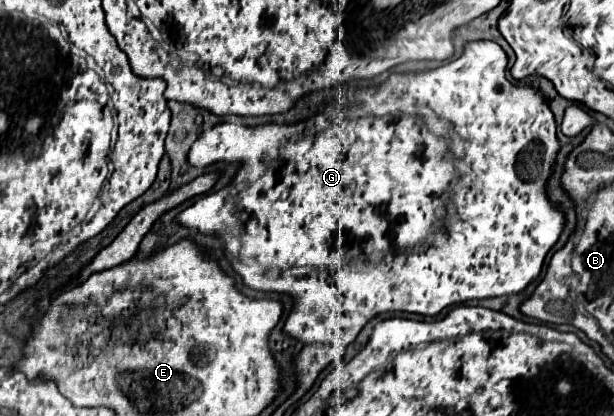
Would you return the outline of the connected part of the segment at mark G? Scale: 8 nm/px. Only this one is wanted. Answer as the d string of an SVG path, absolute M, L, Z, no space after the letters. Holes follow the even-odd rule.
M473 40L473 42L467 42L467 44L465 44L465 50L463 50L463 54L461 54L457 60L453 60L453 62L449 62L447 66L439 66L439 68L433 68L433 70L425 70L425 72L405 74L392 73L386 82L380 84L382 86L358 88L358 102L362 102L358 103L358 120L353 120L353 118L345 116L345 118L343 118L343 122L339 124L342 110L339 108L337 103L335 103L315 114L313 118L307 118L307 120L303 120L303 122L295 122L295 124L275 124L275 122L271 122L271 124L249 127L241 126L241 124L233 124L233 122L219 122L219 124L211 126L209 130L203 130L203 132L197 136L197 140L193 142L193 146L189 148L189 154L187 154L187 160L189 160L189 164L191 164L191 166L197 166L197 168L205 168L205 166L209 166L209 164L217 164L217 162L238 162L240 164L240 168L237 172L237 176L234 177L231 184L227 185L220 191L211 192L208 195L201 196L197 202L195 202L192 206L189 206L187 210L183 210L181 214L177 214L173 222L175 222L175 224L179 224L179 226L183 226L183 228L197 230L197 232L201 232L201 234L206 233L213 234L213 236L221 236L223 242L225 243L225 255L229 261L238 258L238 254L239 260L253 258L255 262L231 262L231 266L233 266L233 270L235 270L235 272L241 276L241 280L243 280L243 284L245 284L245 286L249 286L249 288L253 288L253 290L261 290L261 292L283 292L283 294L293 297L293 302L295 302L295 304L293 304L293 310L291 310L291 314L289 314L289 316L287 316L287 320L285 320L283 334L287 334L287 336L291 336L291 338L299 340L301 344L339 344L339 346L343 346L343 348L345 348L347 344L351 344L351 342L357 338L357 334L361 332L361 328L363 328L363 326L365 326L365 324L367 324L367 322L369 322L373 316L377 316L377 314L383 314L383 312L413 312L413 314L423 314L423 316L435 316L435 314L439 314L443 308L447 308L447 306L453 306L453 304L461 304L461 302L467 302L467 300L481 300L481 298L495 298L495 296L511 296L511 294L519 294L519 292L523 292L523 290L525 290L525 288L527 288L531 282L535 282L535 280L539 278L539 274L541 274L541 268L543 268L543 260L545 260L547 252L553 248L553 244L559 240L559 236L561 236L561 232L563 232L563 228L565 228L565 212L563 212L563 208L561 208L559 204L551 202L551 200L549 200L549 196L547 196L547 182L549 182L549 178L551 178L551 174L553 174L553 168L555 168L555 162L557 162L557 152L559 152L559 140L557 140L557 124L555 124L555 116L553 116L553 112L551 112L551 108L549 108L549 100L547 100L547 98L541 94L541 90L539 90L539 88L535 88L535 86L529 86L529 84L511 84L511 82L507 80L507 76L505 76L507 56L505 56L503 48L501 48L497 42L491 42L491 40ZM448 122L453 122L453 129L448 129ZM441 225L443 225L444 229L447 231L445 236L441 236L439 232L435 232L435 226ZM261 266L263 266L263 268L265 268L265 270L267 270L271 276L279 276L281 272L285 272L285 270L293 270L293 268L300 269L295 270L295 273L298 274L295 274L292 271L291 274L283 274L281 278L269 278L269 274L265 274L265 270L261 270Z

